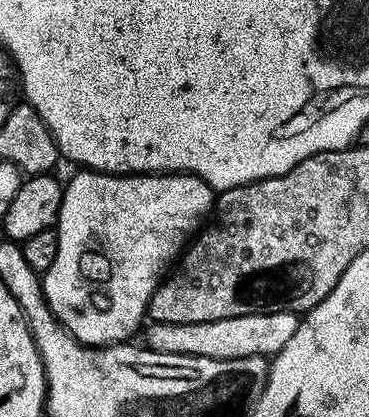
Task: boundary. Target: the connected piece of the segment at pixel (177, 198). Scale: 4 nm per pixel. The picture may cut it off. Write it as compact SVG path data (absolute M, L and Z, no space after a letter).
M79 170L71 181L66 181L63 189L63 201L59 211L57 231L57 258L53 258L53 266L42 273L43 297L51 307L51 312L58 318L60 324L82 344L88 346L106 346L118 344L132 339L131 335L139 328L139 323L147 316L147 303L155 292L155 285L163 279L165 273L172 267L173 261L184 251L185 245L196 235L197 229L208 219L214 205L216 193L199 176L190 172L144 172L142 174L116 174L114 172L96 172L94 170Z

